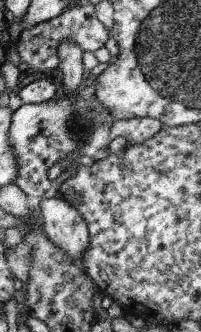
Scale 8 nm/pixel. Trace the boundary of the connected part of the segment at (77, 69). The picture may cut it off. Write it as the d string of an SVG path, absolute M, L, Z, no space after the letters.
M62 43L57 50L59 58L58 68L61 70L61 80L65 97L72 97L77 94L74 90L83 78L83 66L81 63L82 52L72 43Z

